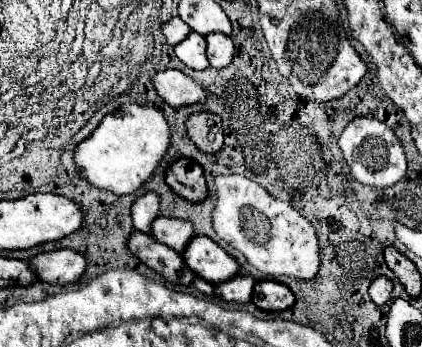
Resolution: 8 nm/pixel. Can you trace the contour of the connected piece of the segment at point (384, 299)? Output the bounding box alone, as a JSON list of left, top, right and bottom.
[369,276,393,306]

